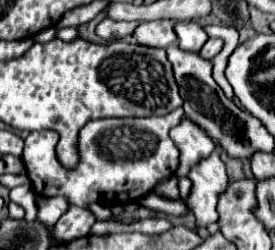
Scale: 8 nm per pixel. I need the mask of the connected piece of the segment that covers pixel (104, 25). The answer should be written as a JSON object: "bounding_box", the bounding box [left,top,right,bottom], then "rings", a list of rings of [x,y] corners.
{"bounding_box":[96,19,140,41],"rings":[[[102,19],[96,27],[96,35],[110,41],[110,39],[124,39],[134,35],[134,29],[140,23],[126,23],[126,21],[112,21],[112,19]]]}

